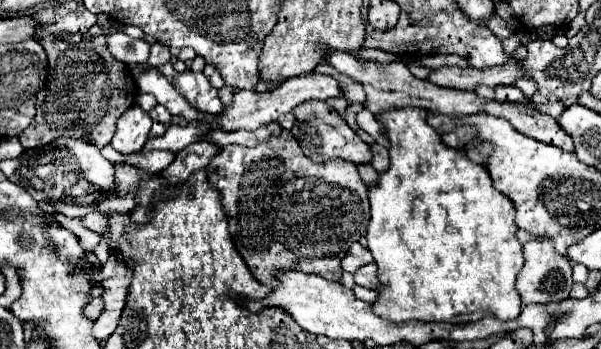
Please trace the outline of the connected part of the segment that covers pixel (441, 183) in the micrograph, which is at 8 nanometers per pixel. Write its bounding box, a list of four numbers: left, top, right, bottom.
[367,110,523,324]

